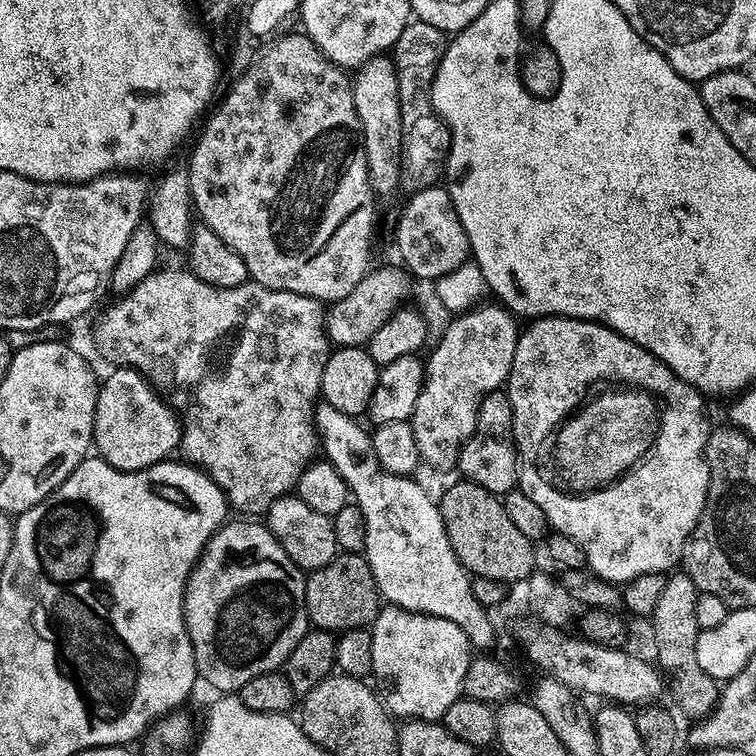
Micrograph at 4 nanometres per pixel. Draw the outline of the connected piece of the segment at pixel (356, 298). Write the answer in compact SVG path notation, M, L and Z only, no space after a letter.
M395 267L370 270L362 278L362 282L358 282L358 286L354 286L354 290L346 294L346 298L335 301L327 309L324 331L333 345L342 348L367 345L368 340L378 334L382 322L386 322L386 318L407 301L404 299L408 296L409 273L403 267Z

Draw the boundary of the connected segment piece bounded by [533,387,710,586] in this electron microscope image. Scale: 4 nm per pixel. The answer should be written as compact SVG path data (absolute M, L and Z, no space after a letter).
M693 387L688 396L680 394L679 399L673 400L672 405L676 408L671 412L671 420L664 420L664 436L660 436L656 452L648 456L644 468L636 468L636 472L632 472L628 480L620 480L616 488L596 492L596 496L588 496L588 500L564 500L561 493L536 496L533 500L557 533L568 536L581 547L591 575L623 586L642 574L671 573L681 563L684 547L700 520L708 497L708 461L704 458L704 448L708 444L710 424L704 421L704 400L705 397Z

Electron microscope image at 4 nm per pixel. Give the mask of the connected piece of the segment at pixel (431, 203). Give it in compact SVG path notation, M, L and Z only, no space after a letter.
M447 187L424 188L405 202L400 212L400 221L396 224L396 248L400 251L399 263L415 279L417 276L428 282L435 282L458 270L458 266L469 263L470 249L466 230L458 218L458 210L454 210L452 195Z

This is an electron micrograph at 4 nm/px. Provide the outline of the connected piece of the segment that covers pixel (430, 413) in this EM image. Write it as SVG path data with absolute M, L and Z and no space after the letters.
M496 302L491 303L481 303L469 308L467 312L453 315L449 319L452 321L445 326L440 341L431 345L432 353L424 364L424 385L418 394L418 402L414 402L410 417L414 440L425 465L448 464L451 460L453 463L459 457L460 448L474 430L474 422L478 422L478 406L485 396L497 391L508 379L508 371L514 362L516 343L520 338L518 327L516 328L518 320L507 308Z

